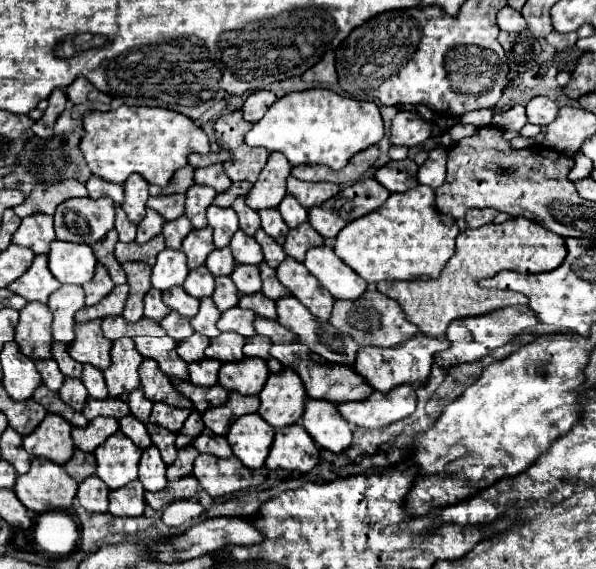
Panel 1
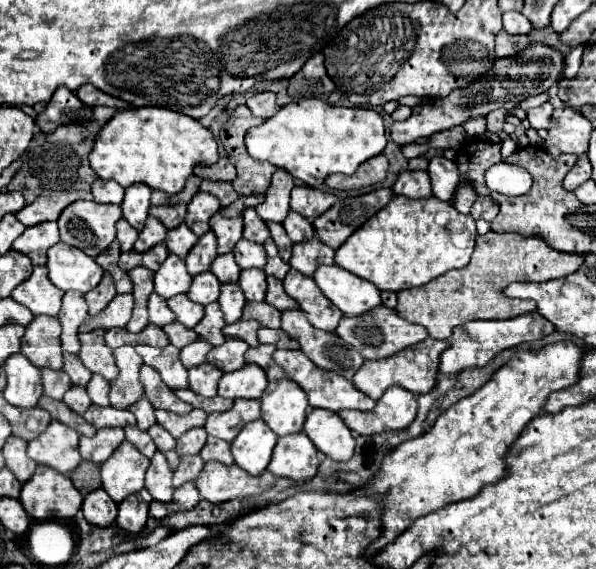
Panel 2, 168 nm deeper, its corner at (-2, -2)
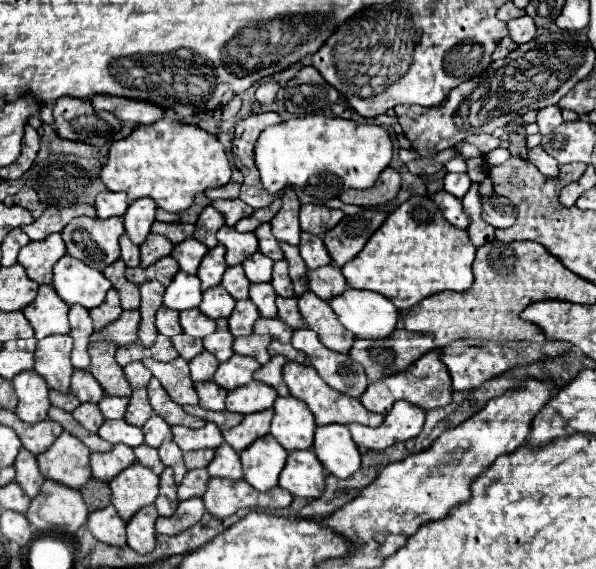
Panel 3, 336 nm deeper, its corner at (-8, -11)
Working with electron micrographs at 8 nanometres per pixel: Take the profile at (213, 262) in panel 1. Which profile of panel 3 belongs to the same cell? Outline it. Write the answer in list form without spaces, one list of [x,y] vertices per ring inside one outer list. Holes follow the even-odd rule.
[[[231,266],[225,270],[223,274],[223,280],[221,280],[221,286],[235,298],[235,300],[241,300],[241,298],[249,298],[249,286],[251,282],[247,280],[245,272],[241,266]]]

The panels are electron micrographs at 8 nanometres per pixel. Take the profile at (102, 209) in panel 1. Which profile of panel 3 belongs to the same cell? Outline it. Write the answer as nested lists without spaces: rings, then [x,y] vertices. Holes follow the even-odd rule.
[[[79,216],[71,220],[61,236],[67,246],[67,254],[83,260],[87,266],[103,272],[119,258],[119,236],[123,234],[121,218],[87,218]]]

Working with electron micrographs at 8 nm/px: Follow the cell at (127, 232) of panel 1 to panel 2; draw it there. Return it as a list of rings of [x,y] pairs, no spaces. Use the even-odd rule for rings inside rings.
[[[119,219],[115,229],[117,229],[117,241],[121,245],[121,251],[131,251],[133,243],[137,239],[137,231],[125,219]]]

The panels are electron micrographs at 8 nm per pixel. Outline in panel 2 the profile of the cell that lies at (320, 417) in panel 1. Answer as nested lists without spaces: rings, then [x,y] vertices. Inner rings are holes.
[[[311,409],[307,421],[303,425],[305,435],[313,441],[313,445],[335,461],[349,461],[355,449],[355,439],[351,431],[345,427],[339,415],[333,411]]]

